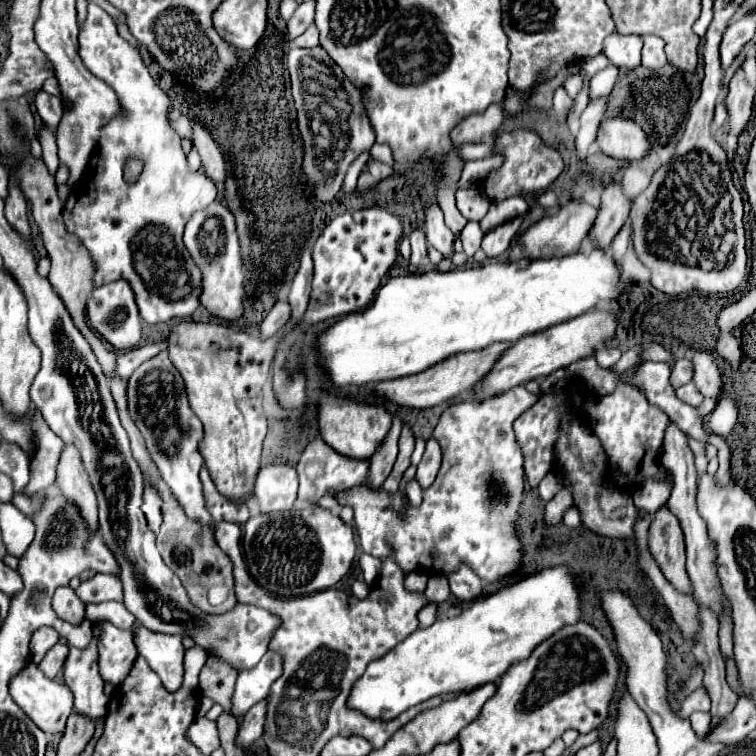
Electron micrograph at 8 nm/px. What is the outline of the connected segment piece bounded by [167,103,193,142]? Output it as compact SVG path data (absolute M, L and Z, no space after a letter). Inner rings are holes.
M172 103L169 104L168 109L167 109L167 120L169 121L169 124L175 131L178 133L178 135L184 139L188 138L191 142L193 140L193 134L192 134L192 129L190 126L190 123L188 121L188 118L186 116L183 117L183 122L176 122L176 121L171 121L168 116L169 113L173 110L173 105Z

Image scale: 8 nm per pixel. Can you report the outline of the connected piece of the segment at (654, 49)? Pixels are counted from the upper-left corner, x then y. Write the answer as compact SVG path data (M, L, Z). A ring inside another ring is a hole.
M655 35L643 37L643 51L641 51L641 61L649 69L661 69L667 63L665 51L663 51L663 39Z

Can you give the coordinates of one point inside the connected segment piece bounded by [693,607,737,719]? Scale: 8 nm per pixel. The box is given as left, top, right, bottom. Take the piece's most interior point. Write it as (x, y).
(707, 651)

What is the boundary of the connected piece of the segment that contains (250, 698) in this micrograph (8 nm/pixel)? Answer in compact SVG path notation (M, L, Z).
M267 651L267 655L263 655L263 659L253 669L239 671L233 695L233 715L237 719L243 717L255 703L269 695L271 685L283 673L281 665L283 665L281 655Z

